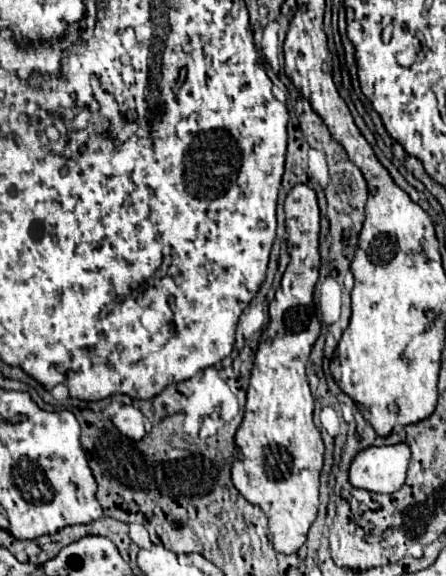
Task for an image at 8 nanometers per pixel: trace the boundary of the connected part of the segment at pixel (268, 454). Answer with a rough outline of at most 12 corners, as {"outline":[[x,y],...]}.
{"outline":[[315,191],[285,199],[291,261],[269,305],[233,485],[295,553],[323,439],[305,363],[321,333]]}

